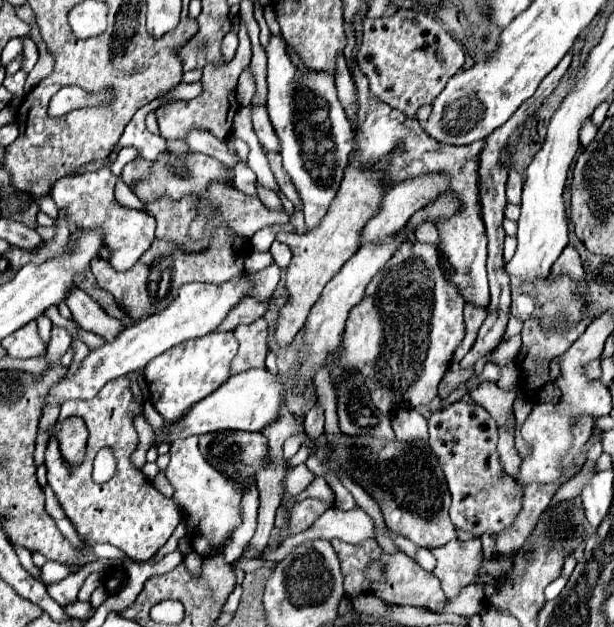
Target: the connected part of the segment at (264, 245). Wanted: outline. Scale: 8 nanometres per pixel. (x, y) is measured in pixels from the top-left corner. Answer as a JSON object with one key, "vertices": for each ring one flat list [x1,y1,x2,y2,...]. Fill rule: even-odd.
{"vertices":[[273,225,273,227,267,227,267,229,261,229,259,233,253,235,251,239,251,249,257,249,257,251,269,251,271,243,275,241,275,233,279,229,285,229,285,231,293,231,291,225]]}

